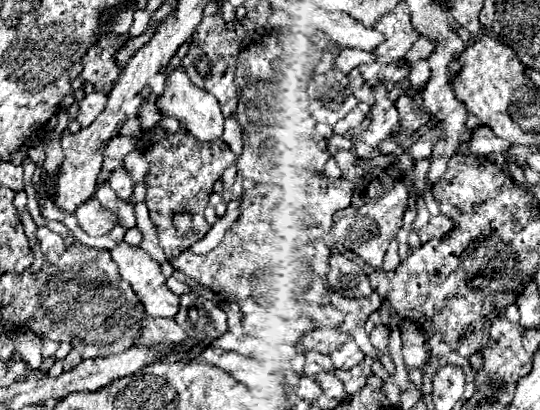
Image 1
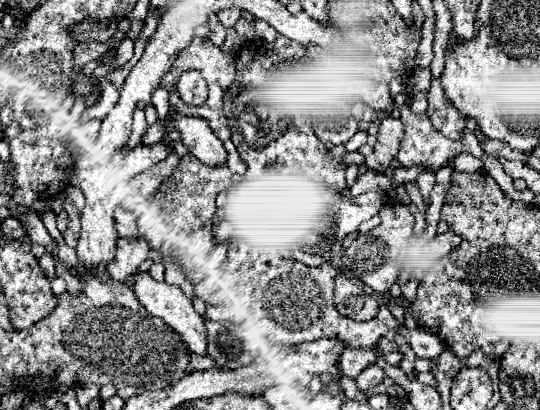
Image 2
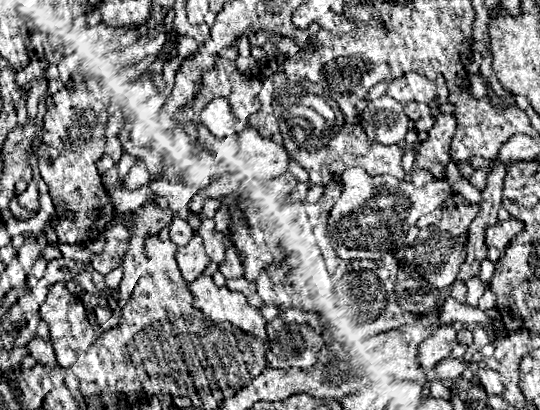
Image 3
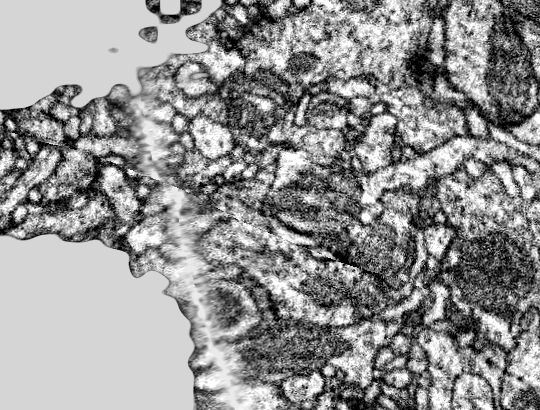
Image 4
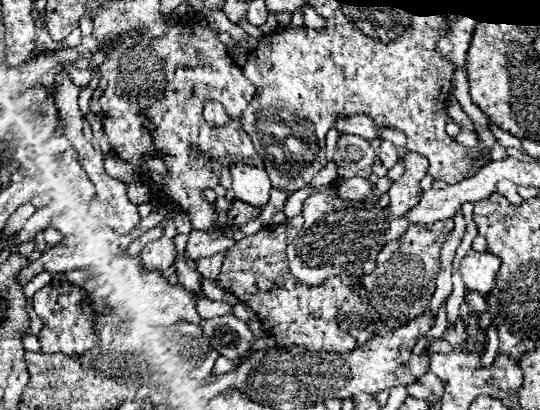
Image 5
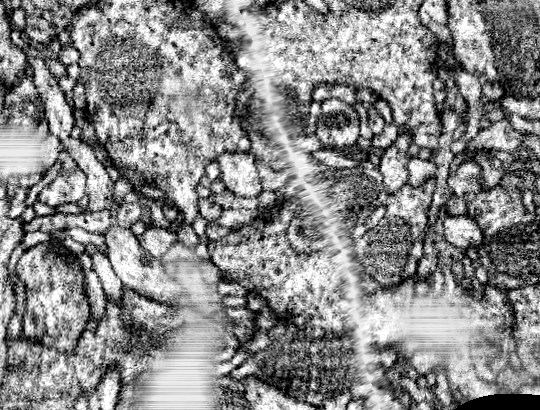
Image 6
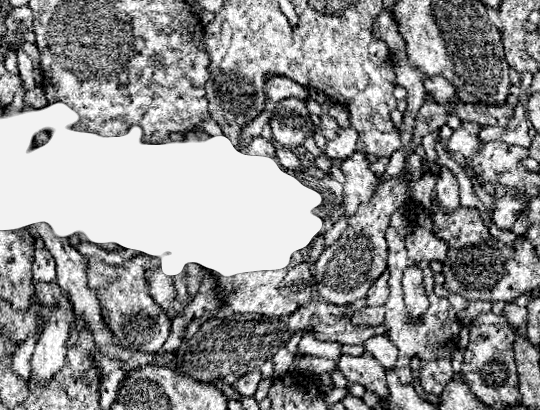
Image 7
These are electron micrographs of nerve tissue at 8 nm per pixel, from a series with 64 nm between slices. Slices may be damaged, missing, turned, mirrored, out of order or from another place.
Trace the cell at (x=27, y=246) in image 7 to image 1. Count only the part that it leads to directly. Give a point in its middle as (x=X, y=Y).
(x=0, y=220)

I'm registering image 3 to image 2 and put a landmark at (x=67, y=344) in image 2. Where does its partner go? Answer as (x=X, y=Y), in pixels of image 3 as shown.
(x=134, y=357)

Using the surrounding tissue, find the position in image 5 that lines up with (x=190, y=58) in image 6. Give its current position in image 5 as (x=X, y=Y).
(x=198, y=65)

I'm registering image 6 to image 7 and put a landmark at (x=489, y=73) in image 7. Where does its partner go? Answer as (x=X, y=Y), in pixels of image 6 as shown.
(x=527, y=58)

